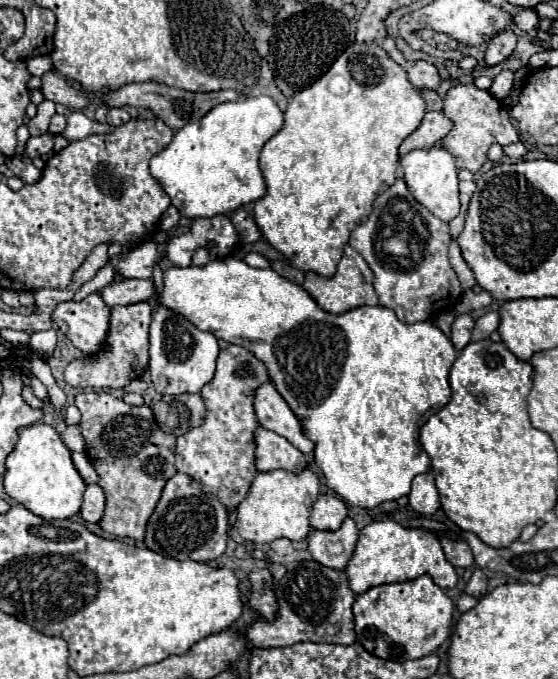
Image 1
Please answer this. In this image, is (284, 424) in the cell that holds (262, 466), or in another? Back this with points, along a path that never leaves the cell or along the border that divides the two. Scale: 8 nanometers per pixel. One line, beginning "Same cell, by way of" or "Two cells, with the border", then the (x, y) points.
Two cells, with the border (260, 425), (267, 430), (271, 430), (271, 432), (276, 432), (279, 436), (283, 436), (283, 438), (287, 438), (295, 448), (298, 448), (309, 457)

